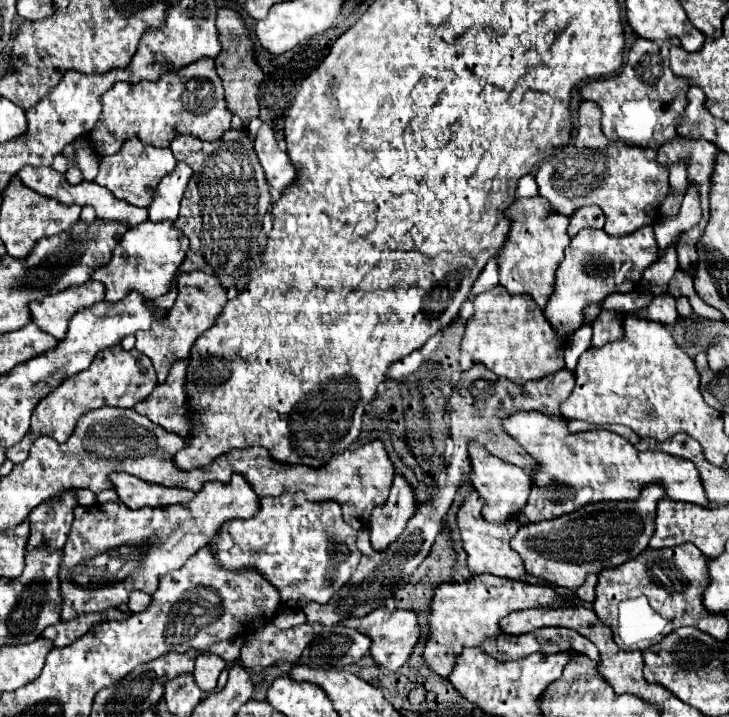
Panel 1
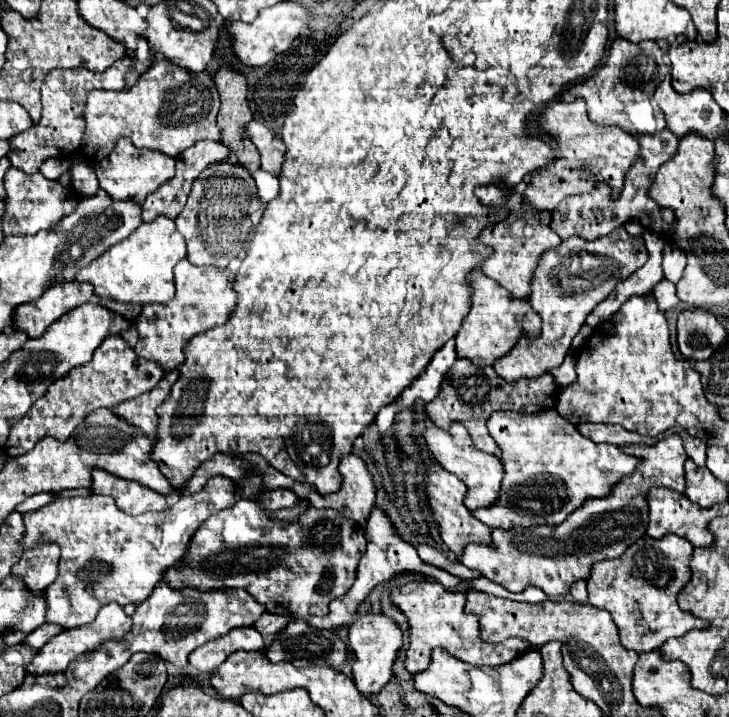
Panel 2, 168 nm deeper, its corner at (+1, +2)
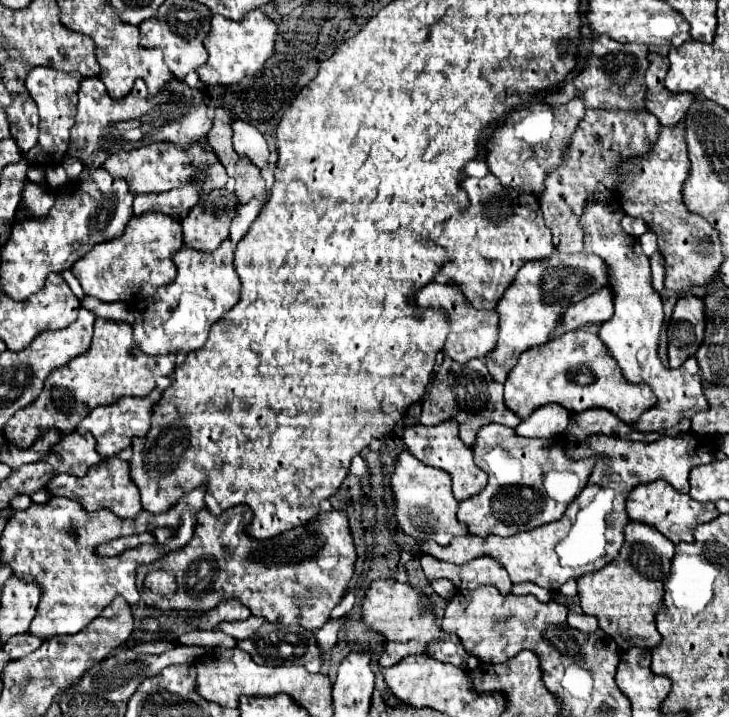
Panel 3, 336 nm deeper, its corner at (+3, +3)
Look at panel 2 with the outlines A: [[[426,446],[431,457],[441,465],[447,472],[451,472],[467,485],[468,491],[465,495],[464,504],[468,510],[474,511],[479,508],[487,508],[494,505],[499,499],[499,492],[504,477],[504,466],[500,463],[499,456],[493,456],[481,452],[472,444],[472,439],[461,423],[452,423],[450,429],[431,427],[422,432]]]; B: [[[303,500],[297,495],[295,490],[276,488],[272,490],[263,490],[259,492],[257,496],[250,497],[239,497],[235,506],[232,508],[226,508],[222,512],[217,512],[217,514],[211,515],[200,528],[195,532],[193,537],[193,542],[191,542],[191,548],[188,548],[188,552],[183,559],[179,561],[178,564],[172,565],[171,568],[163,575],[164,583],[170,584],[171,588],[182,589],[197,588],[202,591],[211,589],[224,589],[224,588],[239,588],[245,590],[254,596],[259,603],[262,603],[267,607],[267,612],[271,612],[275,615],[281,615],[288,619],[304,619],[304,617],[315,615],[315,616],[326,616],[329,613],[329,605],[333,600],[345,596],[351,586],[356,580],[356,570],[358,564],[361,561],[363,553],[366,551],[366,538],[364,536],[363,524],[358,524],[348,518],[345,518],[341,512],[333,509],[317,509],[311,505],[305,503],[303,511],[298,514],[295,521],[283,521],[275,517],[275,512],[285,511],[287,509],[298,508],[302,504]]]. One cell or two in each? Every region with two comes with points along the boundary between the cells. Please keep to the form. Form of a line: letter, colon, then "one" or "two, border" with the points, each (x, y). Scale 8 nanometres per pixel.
A: one
B: one

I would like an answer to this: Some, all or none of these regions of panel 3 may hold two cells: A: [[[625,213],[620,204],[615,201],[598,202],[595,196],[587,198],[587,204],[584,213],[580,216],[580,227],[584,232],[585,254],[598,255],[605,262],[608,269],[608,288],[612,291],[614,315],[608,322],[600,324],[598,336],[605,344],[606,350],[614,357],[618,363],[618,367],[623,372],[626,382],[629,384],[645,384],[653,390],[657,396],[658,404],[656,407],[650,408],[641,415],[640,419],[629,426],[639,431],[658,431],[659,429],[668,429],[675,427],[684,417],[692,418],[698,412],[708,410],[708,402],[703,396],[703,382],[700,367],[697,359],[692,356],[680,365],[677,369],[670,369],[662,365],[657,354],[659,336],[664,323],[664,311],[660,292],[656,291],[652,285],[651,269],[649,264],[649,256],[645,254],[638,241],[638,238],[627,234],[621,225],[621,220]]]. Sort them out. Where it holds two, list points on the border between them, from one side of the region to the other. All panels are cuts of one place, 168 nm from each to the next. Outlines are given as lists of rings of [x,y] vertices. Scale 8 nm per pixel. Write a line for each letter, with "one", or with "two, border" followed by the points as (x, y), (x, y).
A: one

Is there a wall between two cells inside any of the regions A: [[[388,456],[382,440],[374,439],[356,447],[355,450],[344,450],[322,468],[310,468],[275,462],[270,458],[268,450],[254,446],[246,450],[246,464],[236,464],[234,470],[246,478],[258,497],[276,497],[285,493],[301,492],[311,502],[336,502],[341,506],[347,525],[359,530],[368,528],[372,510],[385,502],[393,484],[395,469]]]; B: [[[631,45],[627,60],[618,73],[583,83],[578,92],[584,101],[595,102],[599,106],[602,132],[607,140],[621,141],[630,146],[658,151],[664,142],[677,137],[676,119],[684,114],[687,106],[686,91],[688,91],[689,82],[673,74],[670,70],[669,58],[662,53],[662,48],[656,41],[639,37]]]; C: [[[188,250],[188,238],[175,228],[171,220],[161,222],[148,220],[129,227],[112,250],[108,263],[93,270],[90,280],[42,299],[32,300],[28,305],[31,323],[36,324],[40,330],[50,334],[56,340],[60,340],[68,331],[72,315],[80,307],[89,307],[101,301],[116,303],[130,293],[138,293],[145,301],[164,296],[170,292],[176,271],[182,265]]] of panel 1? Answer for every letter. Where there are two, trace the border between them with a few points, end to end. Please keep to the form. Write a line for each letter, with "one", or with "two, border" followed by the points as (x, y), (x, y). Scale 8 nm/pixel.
A: one
B: one
C: two, border (90, 279), (99, 281), (104, 286), (103, 297), (105, 300)

